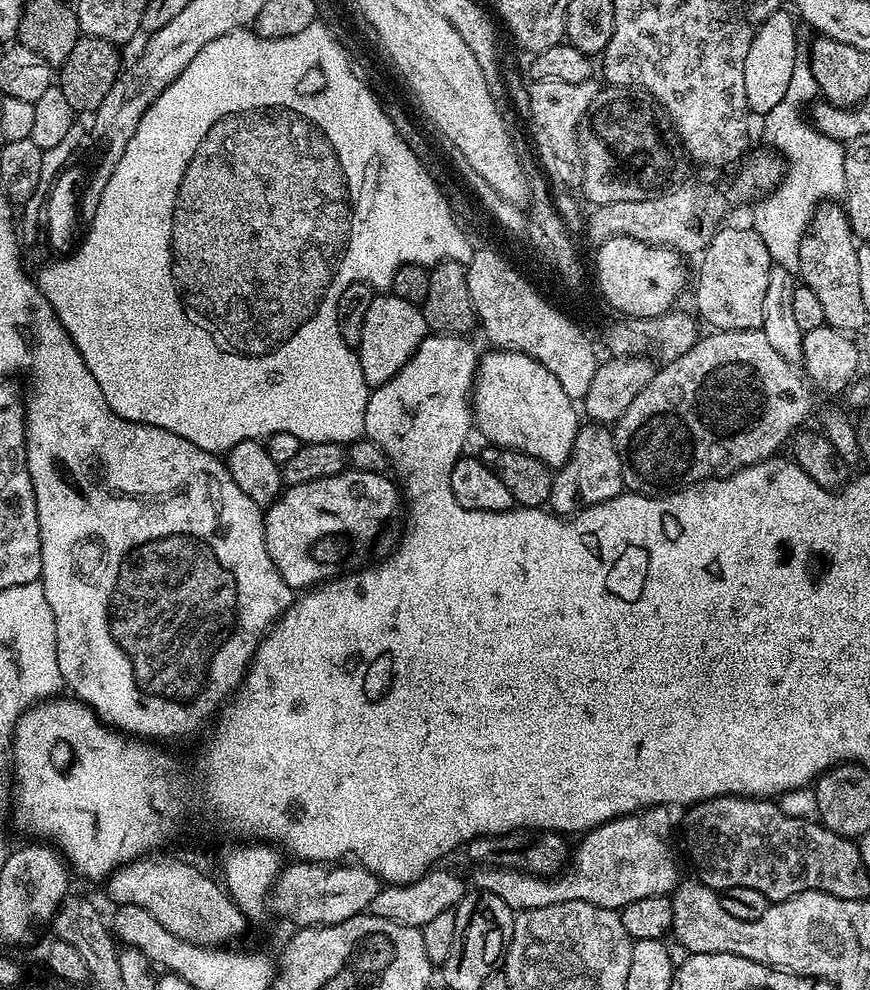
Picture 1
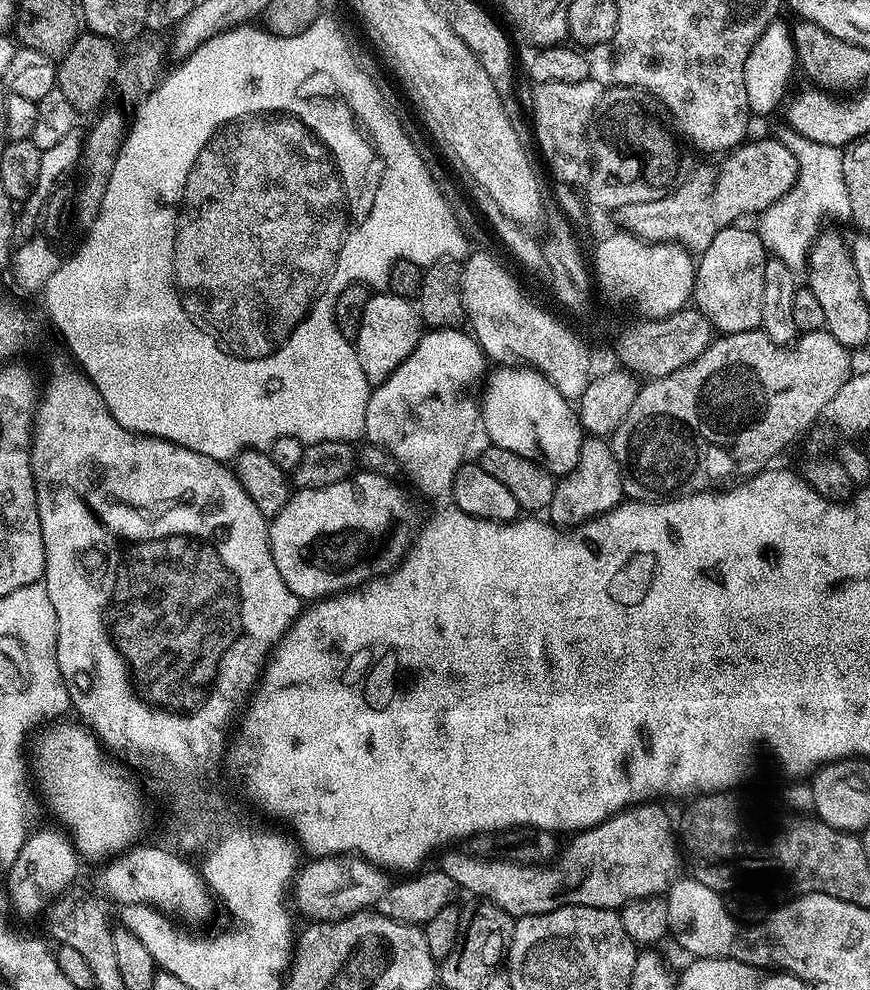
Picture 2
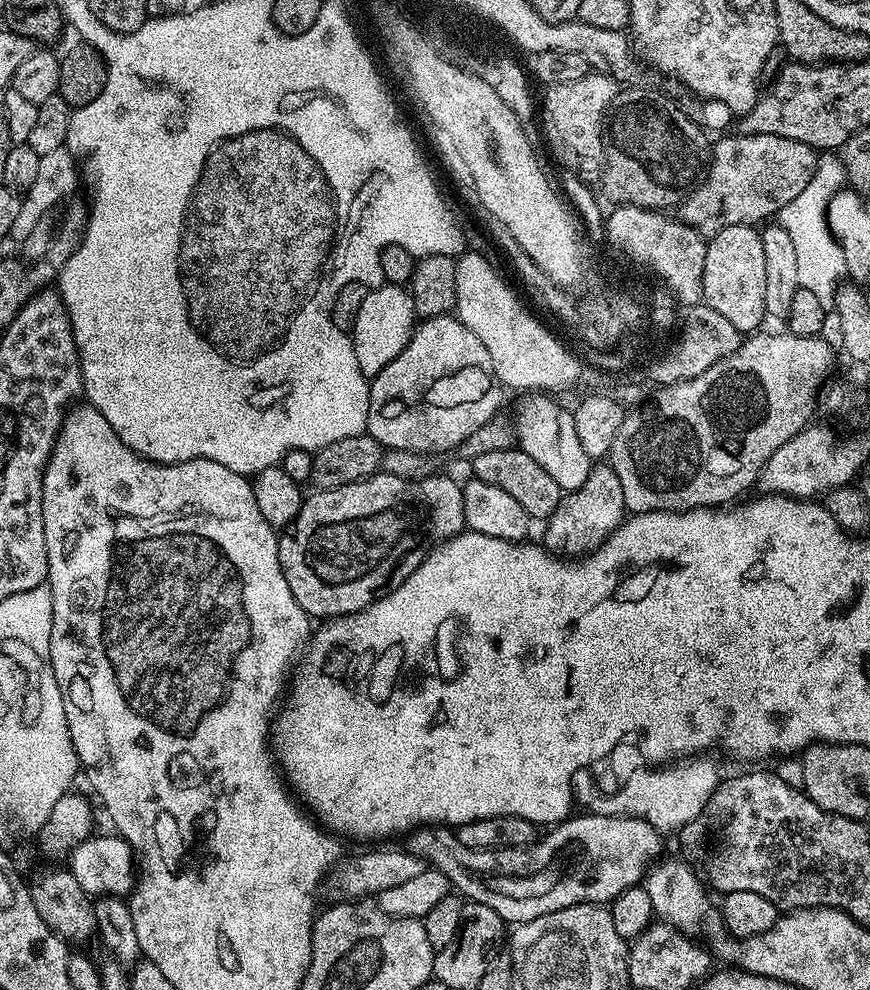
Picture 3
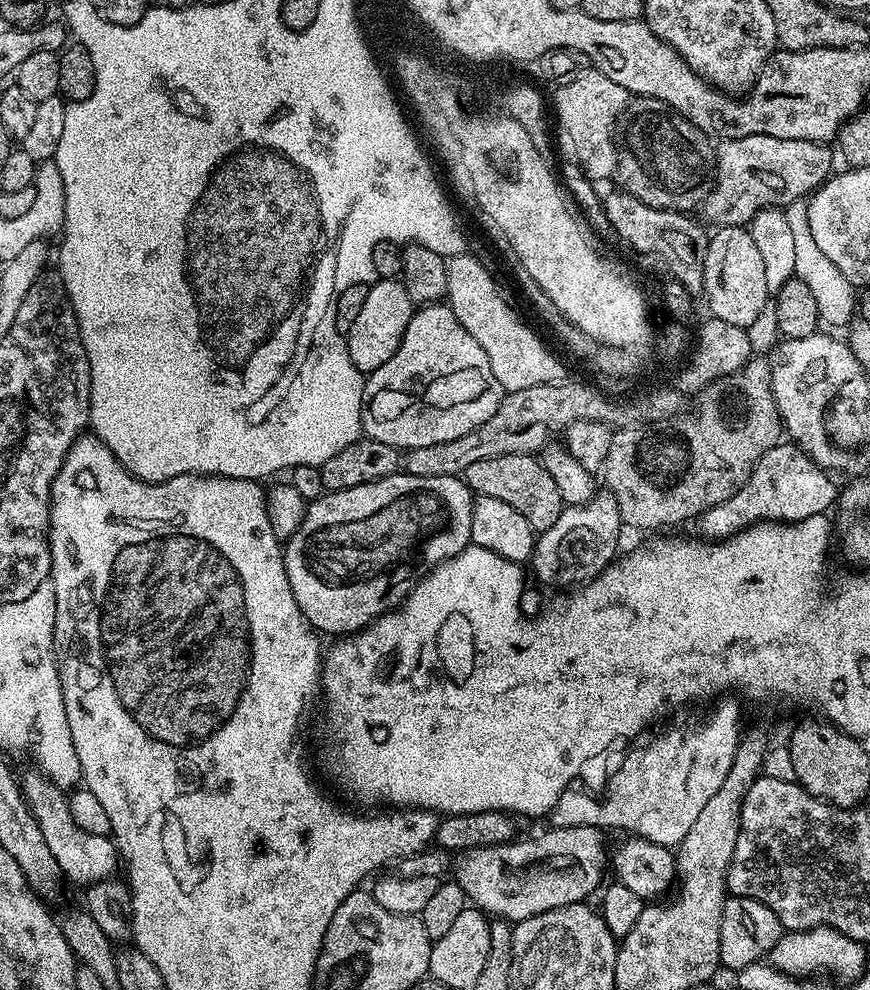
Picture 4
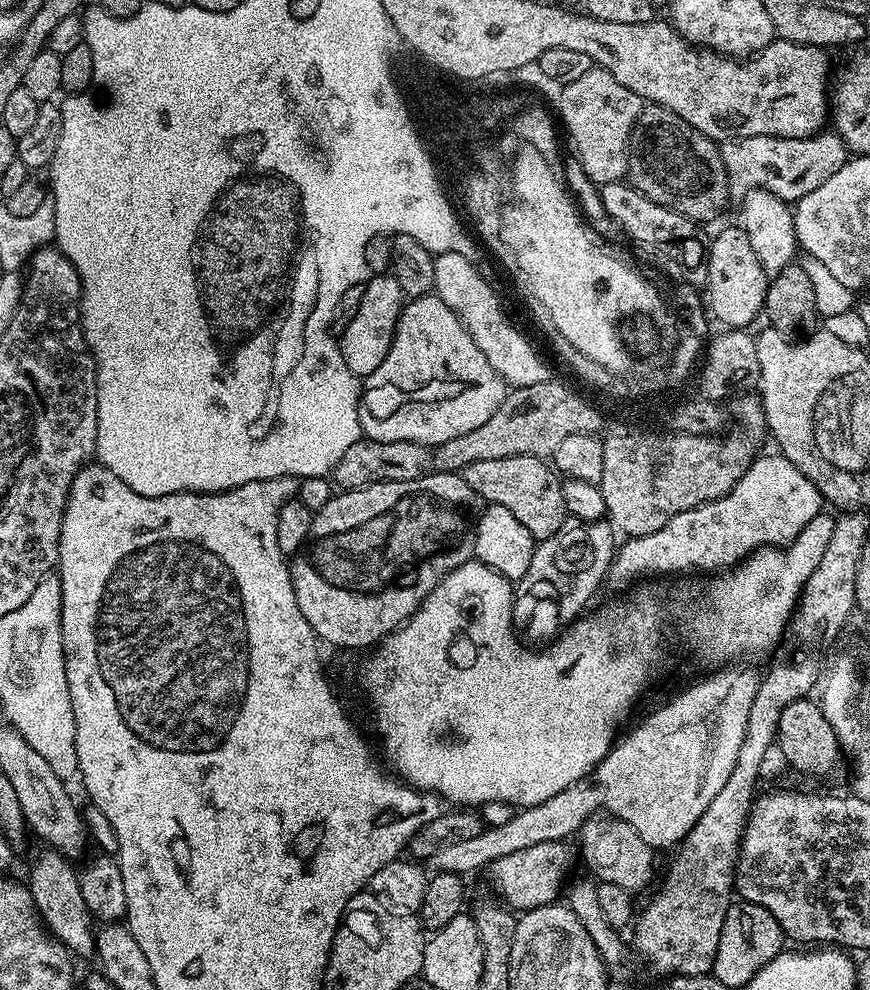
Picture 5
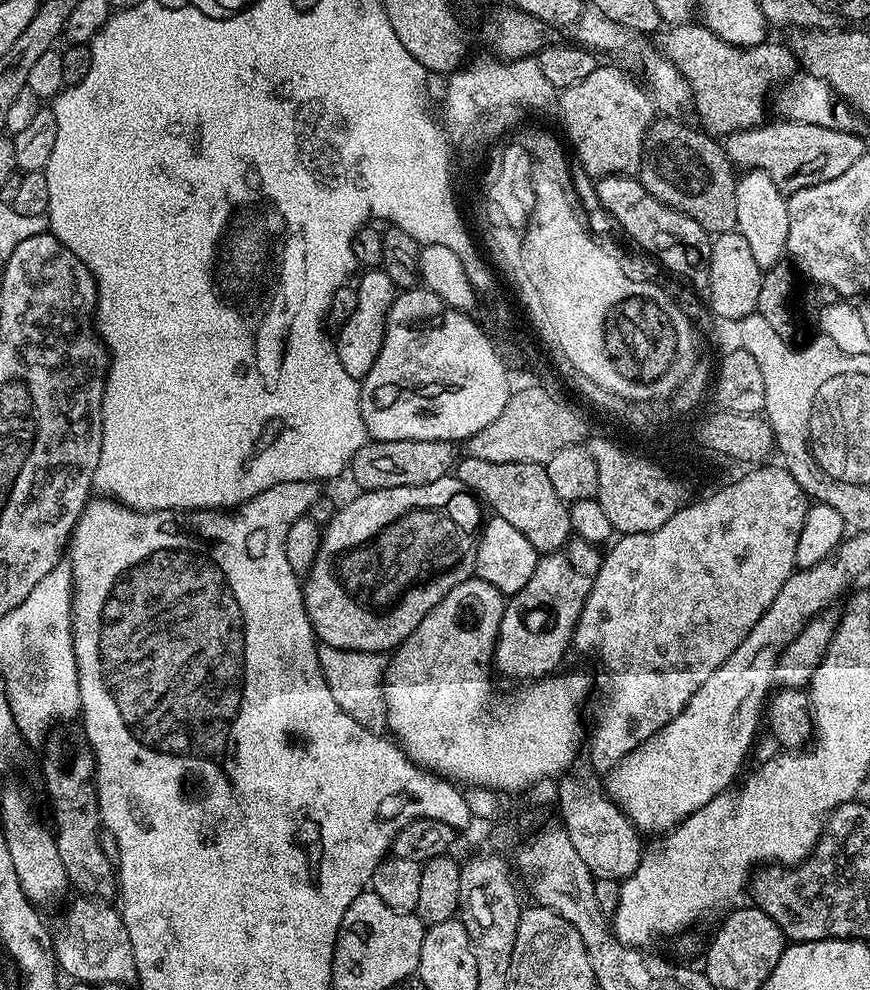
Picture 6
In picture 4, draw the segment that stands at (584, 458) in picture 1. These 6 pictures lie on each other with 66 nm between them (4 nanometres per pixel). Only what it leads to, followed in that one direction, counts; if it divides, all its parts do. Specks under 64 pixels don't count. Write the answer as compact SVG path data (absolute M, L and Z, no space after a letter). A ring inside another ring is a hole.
M600 490L584 504L565 506L562 514L558 514L558 522L554 522L550 530L536 536L536 547L532 550L530 561L533 574L542 583L557 584L563 590L593 580L606 565L616 559L620 528L620 511L612 492Z

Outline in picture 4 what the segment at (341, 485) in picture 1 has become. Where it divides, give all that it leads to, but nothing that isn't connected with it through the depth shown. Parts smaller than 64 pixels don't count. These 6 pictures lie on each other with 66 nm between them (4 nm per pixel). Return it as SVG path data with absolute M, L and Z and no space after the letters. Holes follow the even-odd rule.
M401 470L392 476L387 476L374 482L366 482L362 486L354 486L337 492L325 491L324 495L309 503L306 518L302 518L302 526L283 545L284 569L290 582L290 590L294 594L294 602L298 602L298 610L312 623L317 633L331 638L348 638L352 633L360 632L369 624L373 624L379 616L399 608L412 589L440 564L445 564L450 558L457 556L462 549L472 544L472 502L474 494L468 489L460 476L443 476L442 478L418 478L409 476Z

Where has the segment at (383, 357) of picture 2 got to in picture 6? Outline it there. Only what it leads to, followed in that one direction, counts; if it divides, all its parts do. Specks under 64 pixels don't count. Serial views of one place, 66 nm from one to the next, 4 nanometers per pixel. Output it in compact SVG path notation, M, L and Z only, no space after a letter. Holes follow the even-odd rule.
M382 268L367 269L360 275L362 275L360 280L358 278L354 286L358 294L355 312L337 331L334 342L339 361L345 367L346 374L357 382L364 378L377 360L385 334L385 318L398 295L396 284Z

